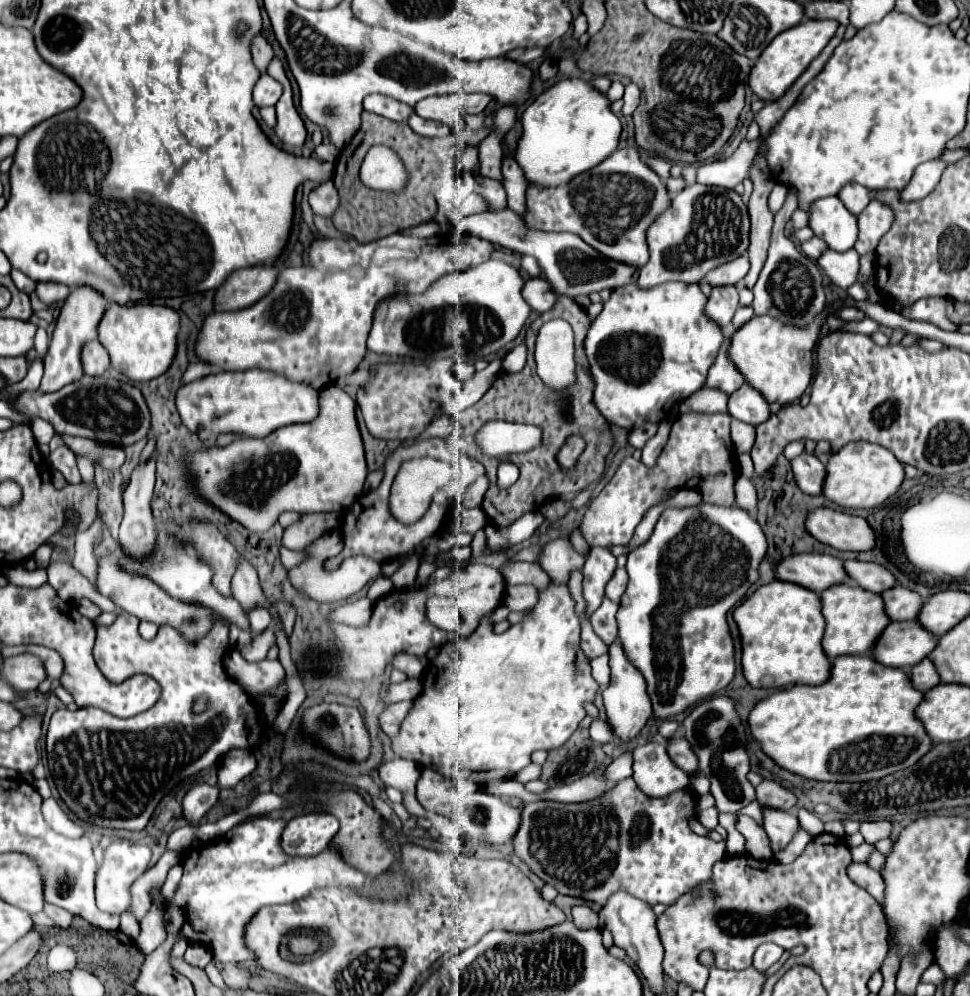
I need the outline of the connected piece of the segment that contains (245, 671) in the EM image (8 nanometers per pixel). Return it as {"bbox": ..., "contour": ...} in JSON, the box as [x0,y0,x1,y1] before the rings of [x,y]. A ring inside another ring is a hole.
{"bbox":[224,649,284,695],"contour":[[[238,649],[228,651],[228,655],[224,657],[224,667],[228,675],[238,681],[250,695],[266,695],[266,691],[282,683],[284,675],[284,667],[278,659],[262,659],[250,663],[240,655]]]}

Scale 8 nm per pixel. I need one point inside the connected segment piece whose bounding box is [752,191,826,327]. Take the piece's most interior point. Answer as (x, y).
(789, 288)

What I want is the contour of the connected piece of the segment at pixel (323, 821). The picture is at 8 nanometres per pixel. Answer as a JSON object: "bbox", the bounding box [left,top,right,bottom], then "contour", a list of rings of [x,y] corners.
{"bbox":[282,813,338,857],"contour":[[[308,813],[308,815],[300,815],[294,817],[286,823],[286,831],[282,833],[282,849],[286,851],[286,855],[298,855],[298,857],[312,857],[318,855],[320,851],[324,851],[332,837],[338,833],[338,819],[334,815],[328,813]]]}

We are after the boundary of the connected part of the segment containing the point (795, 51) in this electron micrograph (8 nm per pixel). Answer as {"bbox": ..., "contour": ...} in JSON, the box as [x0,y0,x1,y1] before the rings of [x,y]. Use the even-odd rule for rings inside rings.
{"bbox":[748,19,838,101],"contour":[[[804,19],[804,23],[798,23],[798,27],[790,27],[790,31],[782,31],[770,47],[758,57],[758,61],[752,67],[752,73],[748,77],[748,85],[762,101],[776,101],[784,95],[784,91],[802,75],[802,71],[810,65],[810,61],[828,45],[832,35],[838,29],[838,21],[834,19]]]}

